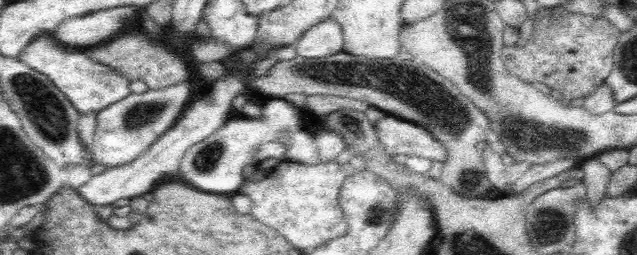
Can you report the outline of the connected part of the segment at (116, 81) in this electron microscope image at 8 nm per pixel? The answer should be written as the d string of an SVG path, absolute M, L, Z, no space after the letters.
M51 32L42 33L36 39L32 39L18 55L18 59L28 67L48 76L56 87L66 94L72 105L76 106L78 115L88 112L98 113L101 109L131 94L131 81L120 70L92 60L84 54L84 51L56 43L51 37Z

